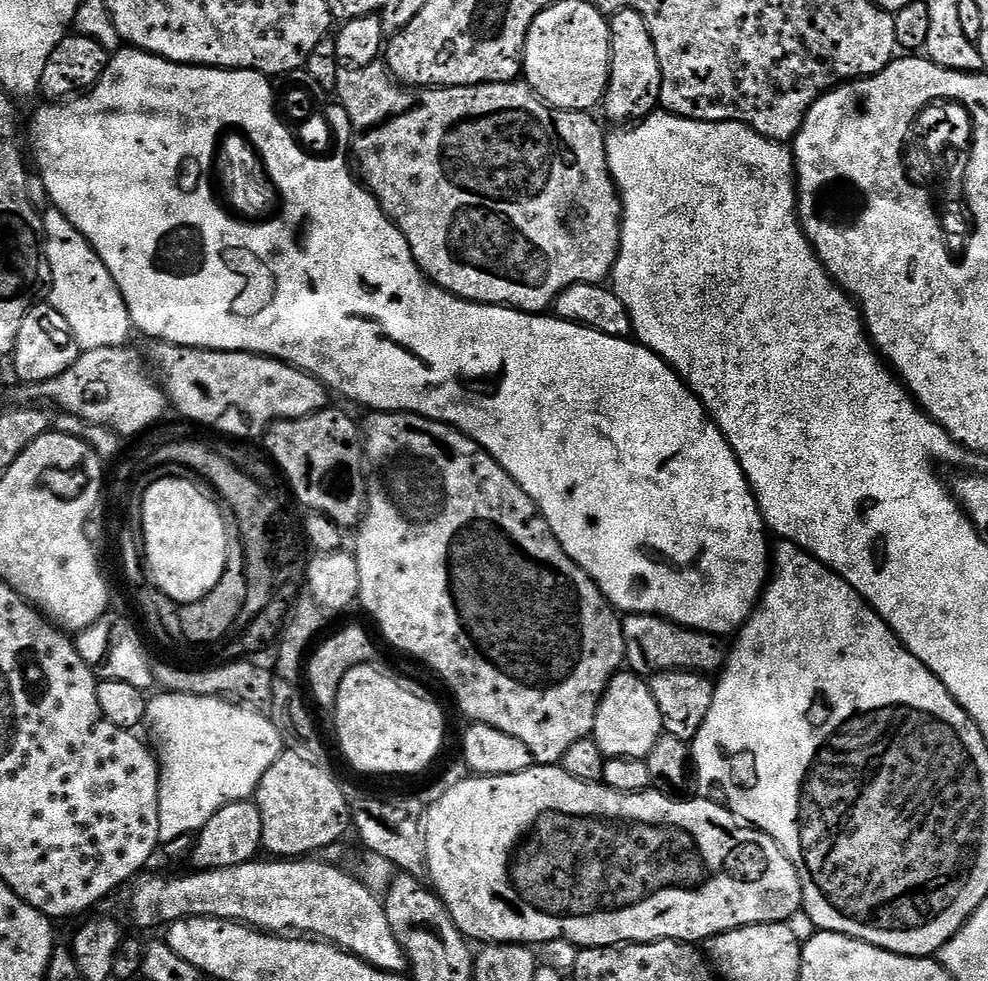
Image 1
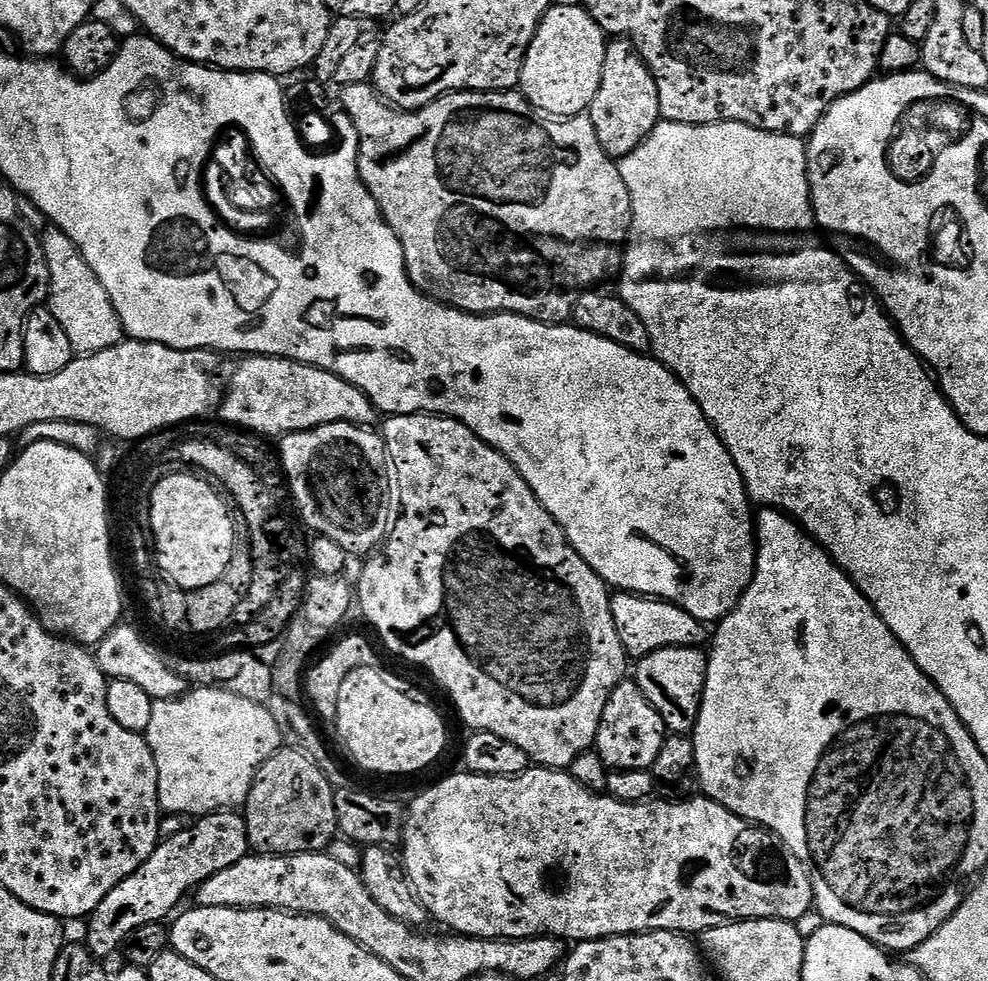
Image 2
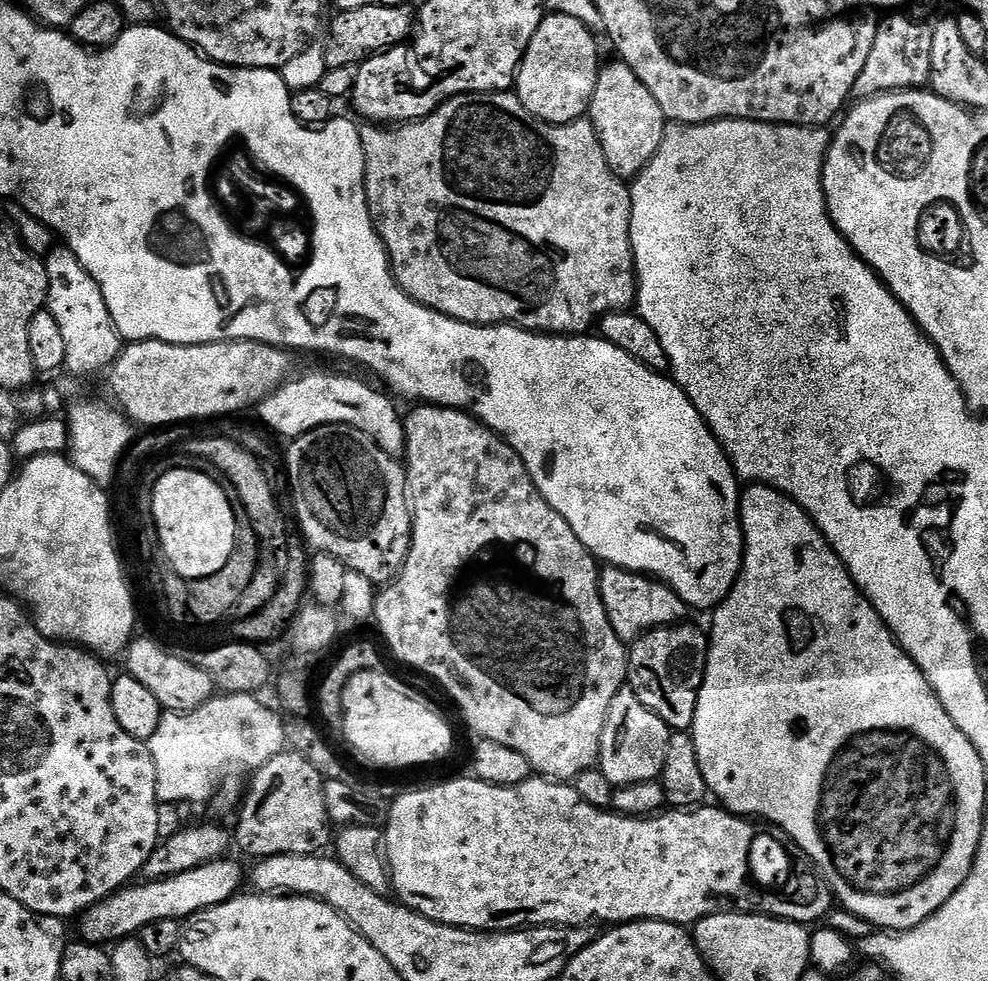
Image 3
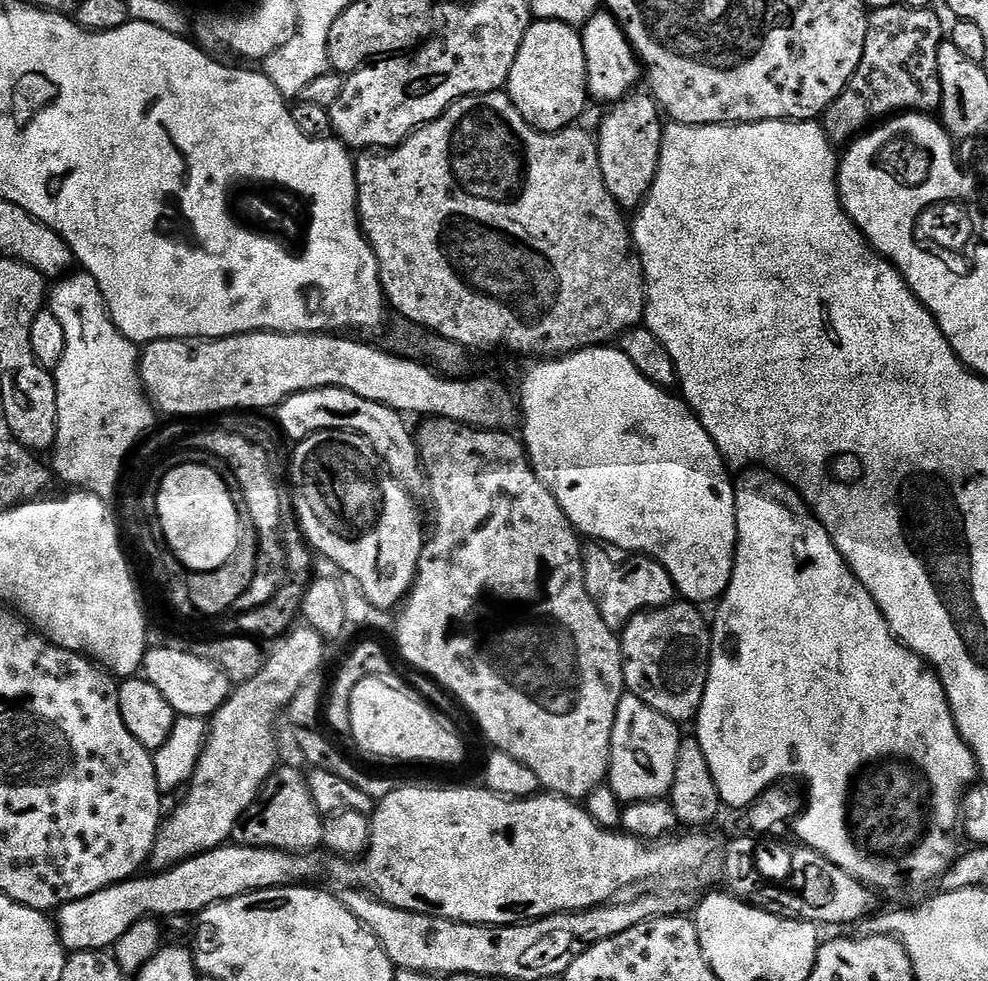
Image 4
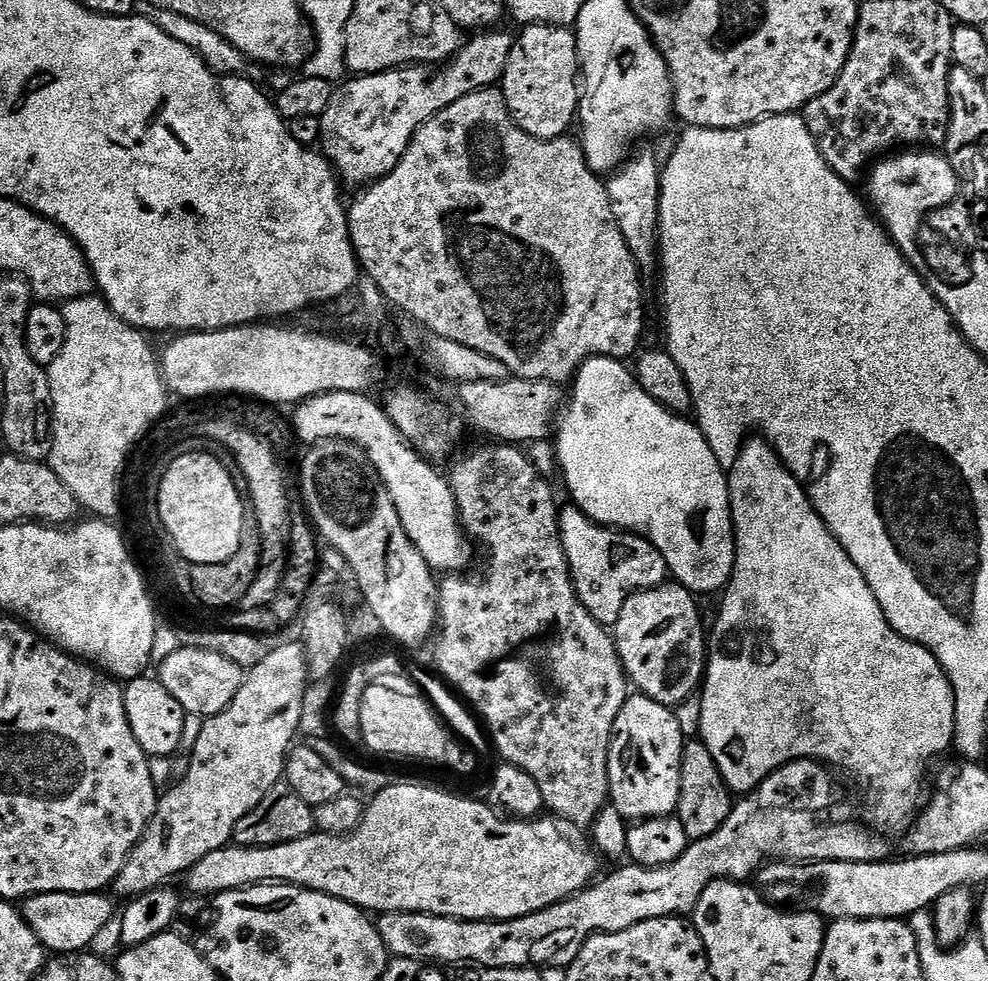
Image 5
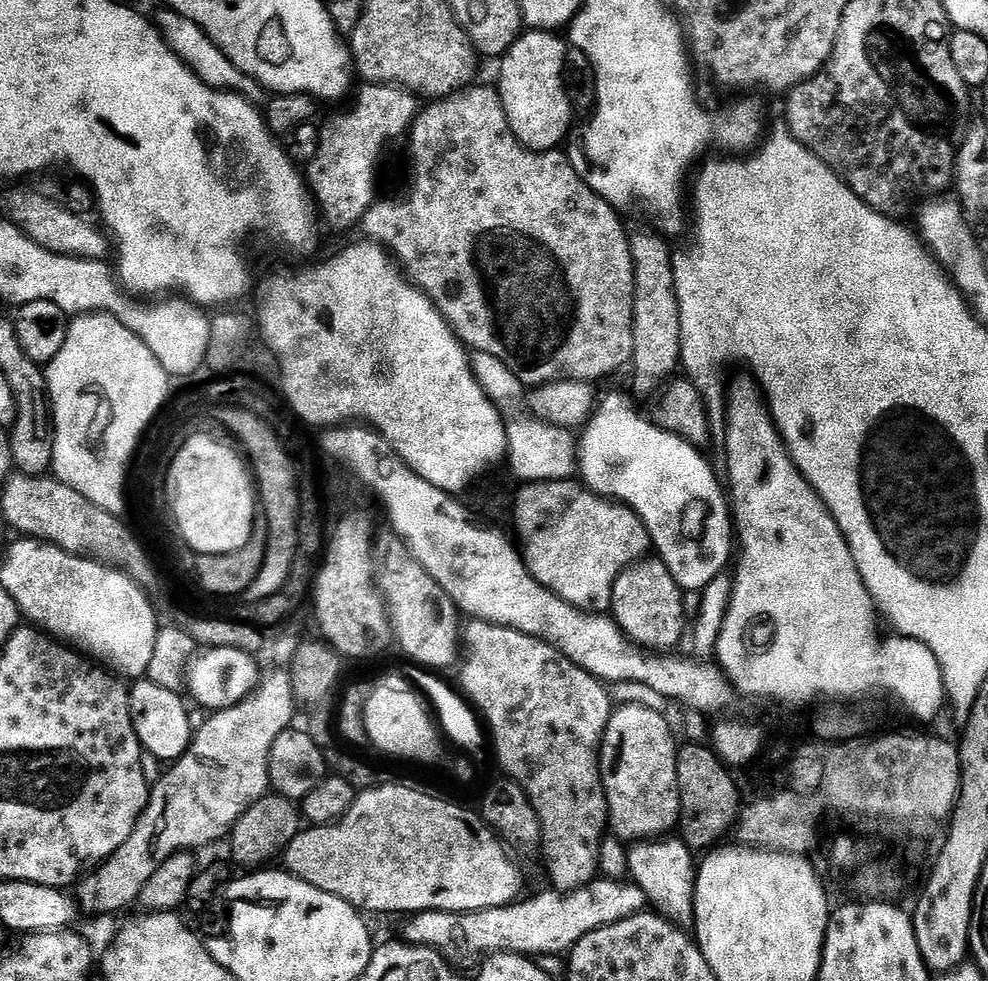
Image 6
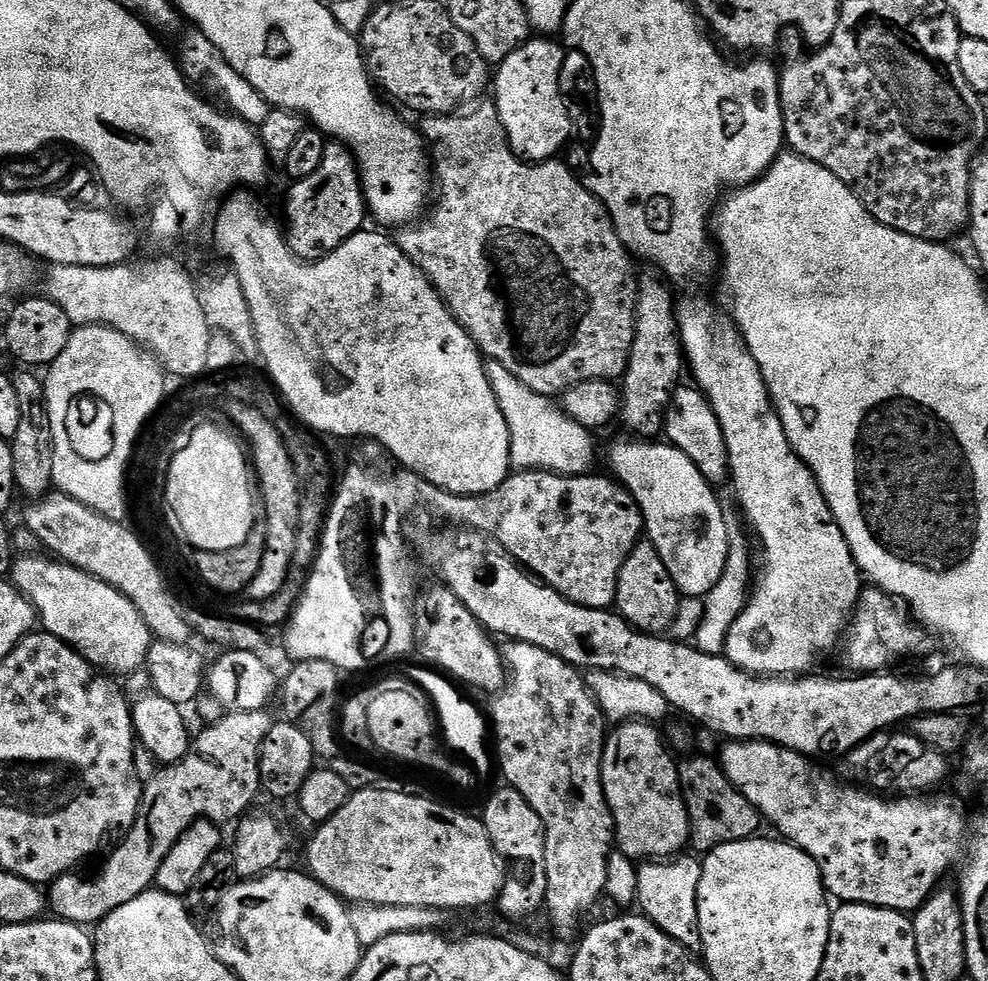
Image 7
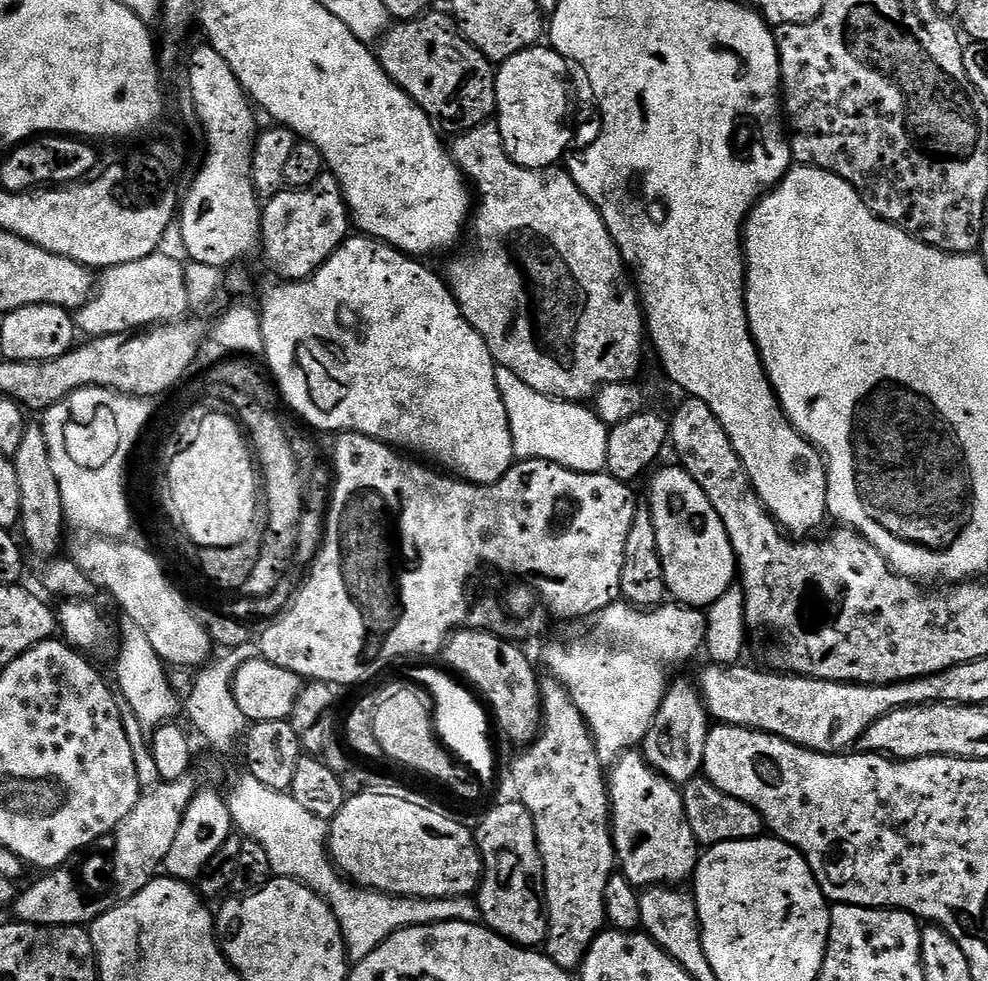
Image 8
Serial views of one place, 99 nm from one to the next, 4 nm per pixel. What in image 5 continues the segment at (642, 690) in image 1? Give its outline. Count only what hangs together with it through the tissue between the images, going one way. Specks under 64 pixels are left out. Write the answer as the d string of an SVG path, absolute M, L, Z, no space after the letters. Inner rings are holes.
M632 694L614 722L612 745L608 751L608 798L618 814L622 814L629 822L671 816L676 811L680 797L682 754L686 743L684 728L676 714L673 709L654 702L649 696Z

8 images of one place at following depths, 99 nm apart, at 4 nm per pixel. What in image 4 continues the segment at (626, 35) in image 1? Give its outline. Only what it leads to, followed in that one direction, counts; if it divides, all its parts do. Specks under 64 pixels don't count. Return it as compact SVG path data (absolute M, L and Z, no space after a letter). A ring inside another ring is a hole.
M629 94L609 107L612 109L601 118L600 132L596 136L598 166L602 166L606 190L610 190L614 202L624 210L639 209L648 196L650 186L654 186L654 178L660 169L666 127L662 119L662 109L651 95L636 95Z

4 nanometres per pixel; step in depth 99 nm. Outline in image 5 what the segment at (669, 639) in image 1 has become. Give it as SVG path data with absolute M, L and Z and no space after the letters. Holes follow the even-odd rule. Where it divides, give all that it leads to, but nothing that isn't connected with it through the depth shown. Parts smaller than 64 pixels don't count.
M575 506L561 507L560 542L568 559L568 570L580 601L605 628L615 629L618 614L630 594L650 590L669 579L668 563L645 536L596 524Z

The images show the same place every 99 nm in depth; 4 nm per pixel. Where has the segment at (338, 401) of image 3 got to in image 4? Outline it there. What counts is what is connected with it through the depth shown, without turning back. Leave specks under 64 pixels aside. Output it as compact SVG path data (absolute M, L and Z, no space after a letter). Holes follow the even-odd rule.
M319 388L318 390L299 392L290 398L286 398L275 409L274 416L278 421L278 427L281 433L283 433L289 441L292 439L292 442L305 440L310 434L321 432L327 428L341 428L347 432L361 432L370 442L370 446L374 446L378 458L382 458L382 462L388 468L388 473L391 474L403 488L416 494L419 493L419 488L421 491L421 489L425 487L426 477L420 463L420 448L416 444L413 429L408 429L408 424L404 421L407 419L405 419L401 413L394 411L390 406L382 406L378 402L370 402L366 398L358 398L358 394L350 394L350 390L342 390L341 388Z

